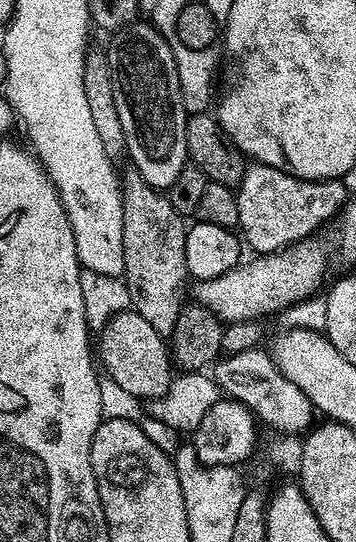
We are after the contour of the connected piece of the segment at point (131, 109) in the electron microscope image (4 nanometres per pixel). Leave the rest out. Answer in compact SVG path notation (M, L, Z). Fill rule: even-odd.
M135 21L113 32L114 39L108 46L108 58L112 69L112 89L116 93L116 113L120 113L120 125L124 125L126 155L133 166L148 181L148 185L169 189L172 181L180 177L180 169L187 166L186 154L186 111L180 101L180 81L176 77L176 61L168 41L149 21Z

